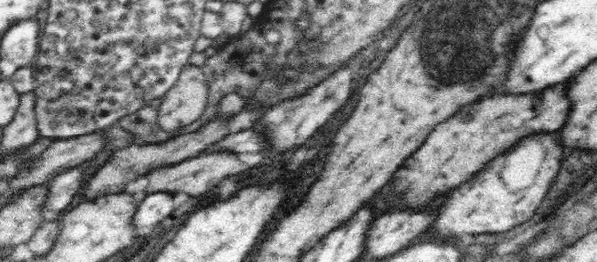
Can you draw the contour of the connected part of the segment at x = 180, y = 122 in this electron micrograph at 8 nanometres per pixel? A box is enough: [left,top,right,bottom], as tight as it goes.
[158,65,209,133]

